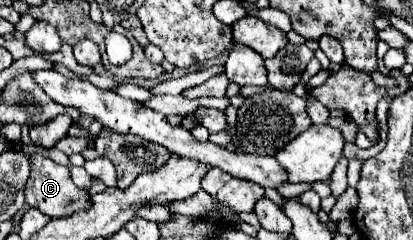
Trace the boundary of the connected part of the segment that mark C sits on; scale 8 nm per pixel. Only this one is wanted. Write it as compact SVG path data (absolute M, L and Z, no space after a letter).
M30 156L30 160L32 160L32 172L30 172L30 178L26 182L26 204L28 206L38 208L40 212L44 212L50 218L70 216L74 212L82 212L82 210L90 208L92 200L90 200L88 190L78 188L72 182L68 166L54 164L50 158L44 158L44 156Z

